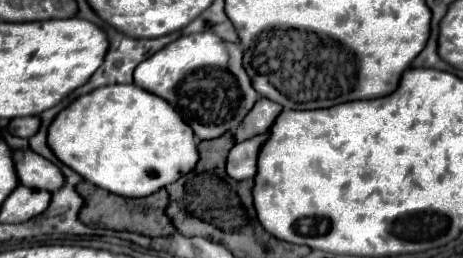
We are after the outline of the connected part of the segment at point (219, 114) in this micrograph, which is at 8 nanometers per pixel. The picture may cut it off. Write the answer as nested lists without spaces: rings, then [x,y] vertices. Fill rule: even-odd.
[[[212,32],[180,36],[178,40],[170,42],[170,46],[164,46],[156,54],[152,54],[144,62],[140,62],[138,68],[134,70],[134,84],[144,86],[144,90],[170,102],[170,106],[174,106],[180,112],[180,116],[190,124],[198,140],[212,140],[230,130],[236,130],[238,124],[244,120],[244,116],[252,110],[252,106],[258,100],[258,92],[252,88],[250,78],[242,66],[240,46],[224,42]]]

